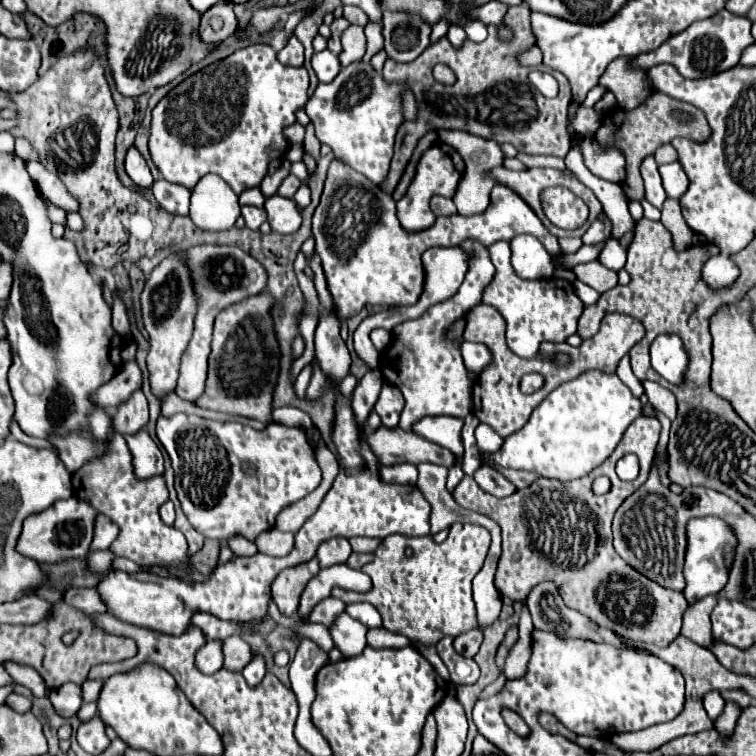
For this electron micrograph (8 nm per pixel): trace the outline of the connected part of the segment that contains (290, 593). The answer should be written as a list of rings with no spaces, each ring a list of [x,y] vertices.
[[[312,558],[300,566],[282,570],[274,584],[272,584],[272,596],[274,602],[278,602],[278,608],[284,616],[296,616],[298,605],[300,604],[300,596],[306,588],[306,584],[318,574],[318,560]]]

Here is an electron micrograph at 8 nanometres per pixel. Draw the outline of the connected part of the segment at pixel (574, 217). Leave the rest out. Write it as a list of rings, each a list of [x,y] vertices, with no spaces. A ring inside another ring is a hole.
[[[560,186],[546,188],[542,192],[542,208],[546,218],[562,230],[580,228],[589,216],[588,206],[582,198]]]

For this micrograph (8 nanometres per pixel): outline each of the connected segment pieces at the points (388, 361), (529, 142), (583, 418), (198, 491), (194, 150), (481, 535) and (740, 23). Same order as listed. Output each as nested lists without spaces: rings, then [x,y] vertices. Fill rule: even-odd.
[[[466,238],[458,246],[470,254],[469,270],[458,294],[452,296],[448,302],[432,306],[432,310],[426,310],[426,314],[422,314],[420,318],[396,326],[392,330],[392,346],[382,354],[380,370],[384,380],[398,386],[406,400],[398,424],[402,430],[412,430],[412,424],[424,416],[444,414],[466,418],[472,412],[472,382],[466,376],[466,366],[460,356],[462,338],[452,342],[446,338],[446,330],[454,320],[466,316],[472,306],[482,302],[482,290],[484,286],[488,286],[494,274],[494,266],[490,262],[488,248],[482,246],[478,240]]]
[[[526,4],[510,6],[506,14],[506,24],[514,30],[514,40],[504,44],[492,34],[492,24],[488,26],[488,38],[480,44],[472,40],[464,40],[460,48],[454,48],[446,36],[428,46],[416,60],[412,62],[396,62],[388,58],[384,62],[384,80],[388,82],[406,82],[410,84],[420,114],[416,122],[406,122],[400,126],[394,146],[394,158],[390,164],[388,182],[384,182],[384,190],[388,194],[394,192],[404,168],[408,166],[418,140],[432,130],[464,130],[474,136],[494,140],[498,144],[510,142],[518,152],[526,154],[550,154],[558,158],[566,158],[572,142],[568,132],[568,106],[572,102],[572,88],[564,74],[556,70],[548,70],[560,84],[560,92],[556,98],[544,98],[528,80],[530,68],[524,68],[516,56],[522,50],[530,50],[536,46],[536,36],[530,26],[530,8]],[[442,62],[452,68],[456,74],[456,82],[452,86],[440,84],[432,78],[432,68]]]
[[[588,370],[580,374],[578,378],[568,380],[560,384],[556,390],[552,390],[534,408],[528,424],[520,432],[508,436],[504,446],[498,452],[484,456],[484,462],[496,464],[502,468],[512,468],[512,470],[530,470],[530,472],[542,474],[544,478],[570,482],[590,474],[596,466],[600,466],[612,454],[624,430],[640,416],[640,410],[642,410],[640,400],[632,396],[632,392],[622,384],[622,380],[616,374],[608,374],[602,370]]]
[[[174,414],[170,418],[160,416],[156,434],[172,458],[176,470],[176,492],[184,514],[194,530],[206,538],[226,540],[232,534],[244,534],[254,540],[256,534],[270,530],[278,512],[292,502],[302,500],[320,484],[320,468],[314,460],[314,448],[300,428],[288,428],[282,424],[268,424],[264,430],[254,430],[238,422],[218,422],[192,414]]]
[[[256,44],[256,46],[248,46],[248,48],[242,48],[242,50],[236,50],[234,54],[230,54],[228,58],[220,60],[220,62],[214,62],[206,68],[202,68],[200,72],[188,76],[184,82],[180,82],[174,90],[170,90],[160,102],[158,106],[152,110],[152,134],[150,134],[150,154],[152,154],[152,160],[154,164],[158,166],[158,170],[162,172],[162,176],[168,180],[168,182],[174,182],[174,184],[180,184],[180,186],[186,186],[188,190],[192,190],[198,180],[206,174],[218,174],[236,194],[242,194],[244,190],[248,188],[254,188],[254,186],[260,186],[262,178],[266,176],[268,172],[268,164],[276,158],[282,158],[284,152],[288,150],[288,140],[282,136],[282,130],[290,124],[296,122],[296,110],[302,108],[308,100],[308,72],[304,66],[284,66],[276,60],[276,50],[266,46],[266,44]]]
[[[454,524],[442,544],[436,544],[430,534],[410,538],[390,534],[370,554],[356,554],[348,558],[348,566],[372,578],[372,590],[366,594],[334,588],[332,596],[348,604],[370,602],[382,614],[384,628],[408,636],[412,642],[437,644],[445,636],[456,638],[478,626],[476,604],[472,598],[472,578],[478,574],[488,552],[488,532],[478,524]],[[410,547],[414,554],[408,557],[404,550]]]
[[[722,10],[712,18],[694,22],[692,26],[688,26],[688,30],[684,30],[676,38],[670,38],[668,42],[664,42],[664,46],[660,46],[658,50],[640,54],[636,58],[636,64],[644,66],[644,68],[652,68],[658,64],[668,63],[676,66],[684,78],[706,78],[706,76],[724,72],[740,62],[742,50],[746,46],[754,44],[750,26],[752,26],[750,18]]]

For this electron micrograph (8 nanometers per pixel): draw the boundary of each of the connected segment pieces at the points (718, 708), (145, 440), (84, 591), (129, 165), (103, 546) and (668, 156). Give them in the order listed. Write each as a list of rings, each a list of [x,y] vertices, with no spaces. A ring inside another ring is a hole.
[[[708,692],[706,696],[704,696],[704,708],[706,708],[706,712],[708,712],[708,716],[712,718],[712,720],[716,720],[722,712],[724,712],[724,700],[722,700],[722,696],[720,696],[720,692]]]
[[[142,430],[136,436],[124,436],[130,452],[132,452],[132,466],[134,466],[134,476],[138,480],[148,480],[154,476],[164,474],[164,458],[156,442],[148,436],[146,430]]]
[[[70,588],[64,596],[64,600],[70,606],[76,606],[78,610],[84,610],[86,614],[104,614],[108,612],[104,600],[100,598],[96,588]]]
[[[130,148],[128,154],[126,154],[126,172],[128,172],[128,176],[130,176],[138,186],[150,188],[152,182],[154,182],[146,160],[142,158],[142,154],[140,154],[136,148]]]
[[[100,514],[96,518],[96,530],[94,530],[94,540],[90,544],[90,554],[96,550],[108,550],[110,544],[116,540],[118,532],[120,530],[116,528],[116,524],[110,518],[106,518],[104,514]]]
[[[664,144],[662,148],[656,150],[656,162],[658,164],[668,164],[668,162],[676,162],[678,156],[676,156],[676,150],[670,146],[670,144]]]

